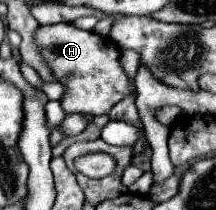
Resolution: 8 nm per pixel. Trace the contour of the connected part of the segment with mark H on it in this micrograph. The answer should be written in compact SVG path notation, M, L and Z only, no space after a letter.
M70 23L46 25L36 29L36 43L40 45L40 55L44 57L46 65L50 65L54 79L66 87L60 99L66 113L108 113L134 89L118 61L120 49L112 41L96 37L92 31L76 29Z

